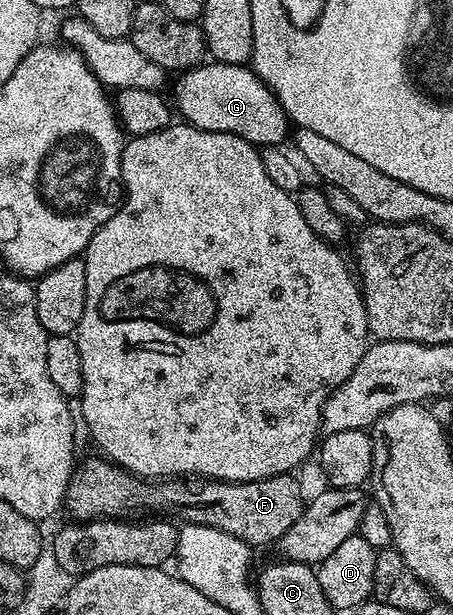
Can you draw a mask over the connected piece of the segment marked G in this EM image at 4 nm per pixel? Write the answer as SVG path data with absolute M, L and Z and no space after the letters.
M204 62L199 65L197 68L191 68L189 71L182 73L181 78L176 79L179 80L175 84L175 100L173 99L173 108L176 113L183 112L182 119L186 121L188 124L192 124L195 128L200 128L201 130L209 130L210 132L228 132L229 134L233 134L234 136L240 136L242 140L247 140L250 144L256 146L279 146L284 142L283 139L288 139L289 136L289 121L287 118L287 114L283 107L281 106L281 102L277 99L274 94L269 90L269 86L263 81L263 79L258 76L254 70L250 67L244 66L242 64L220 64L218 62Z

